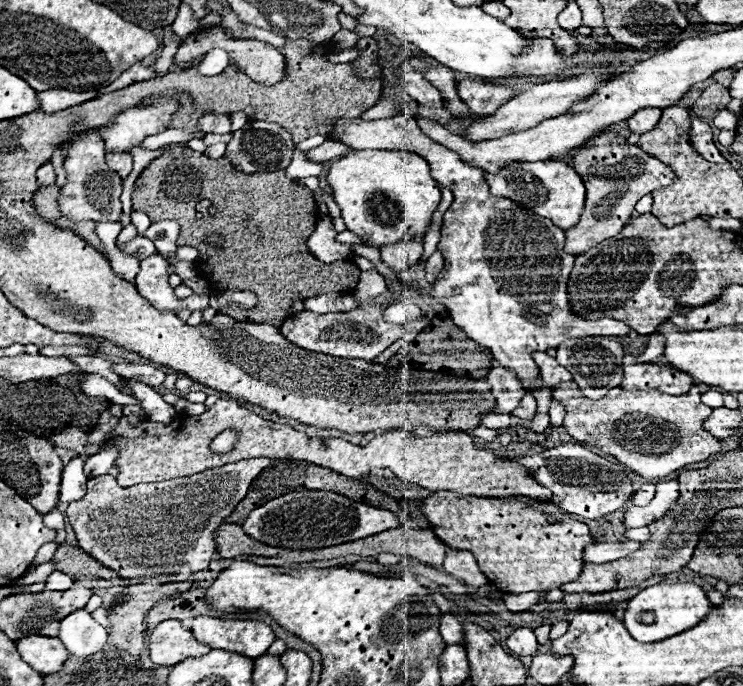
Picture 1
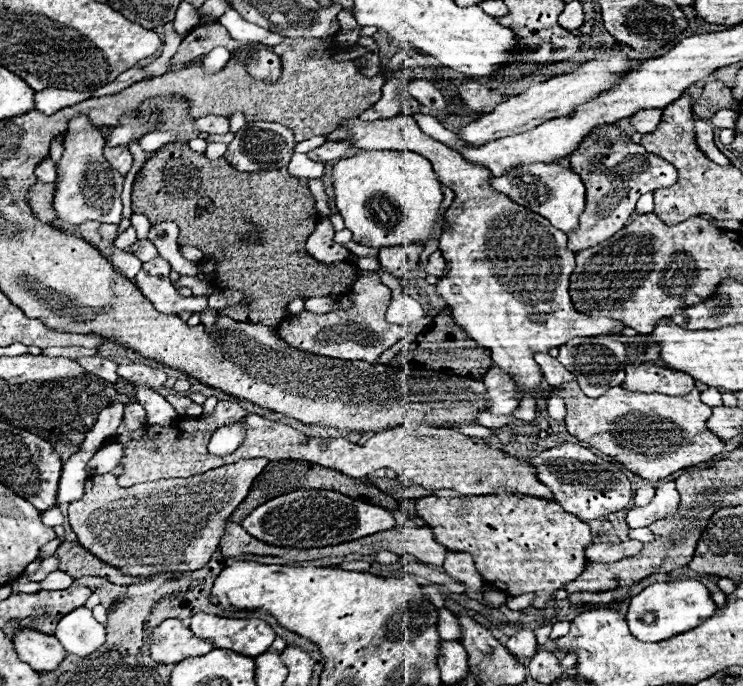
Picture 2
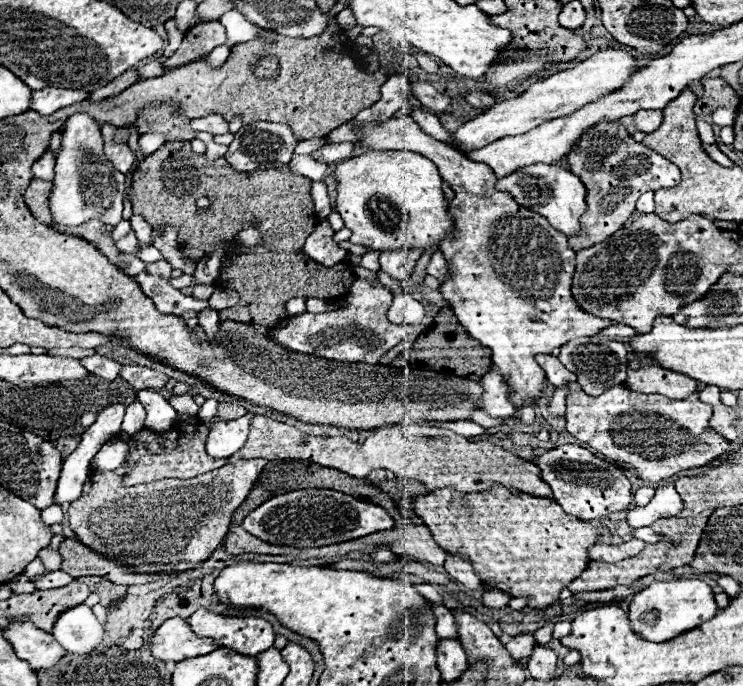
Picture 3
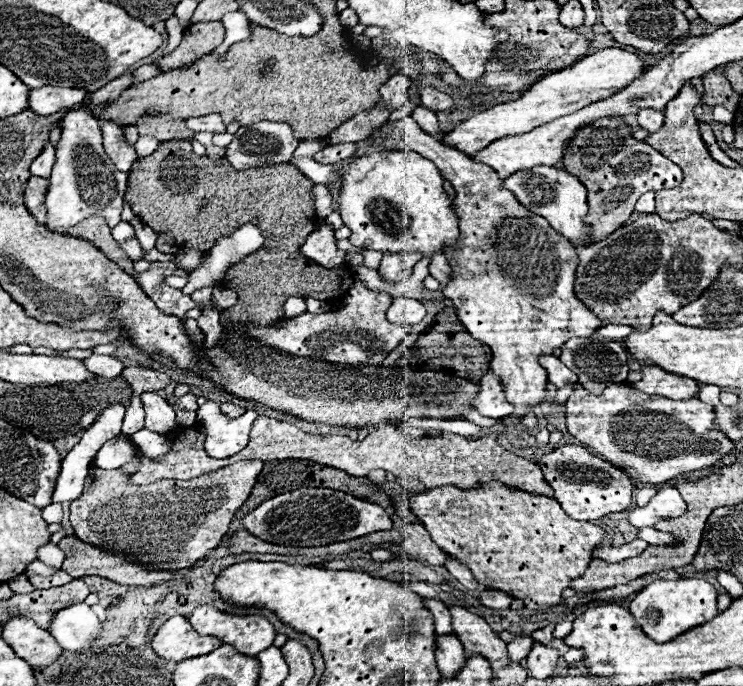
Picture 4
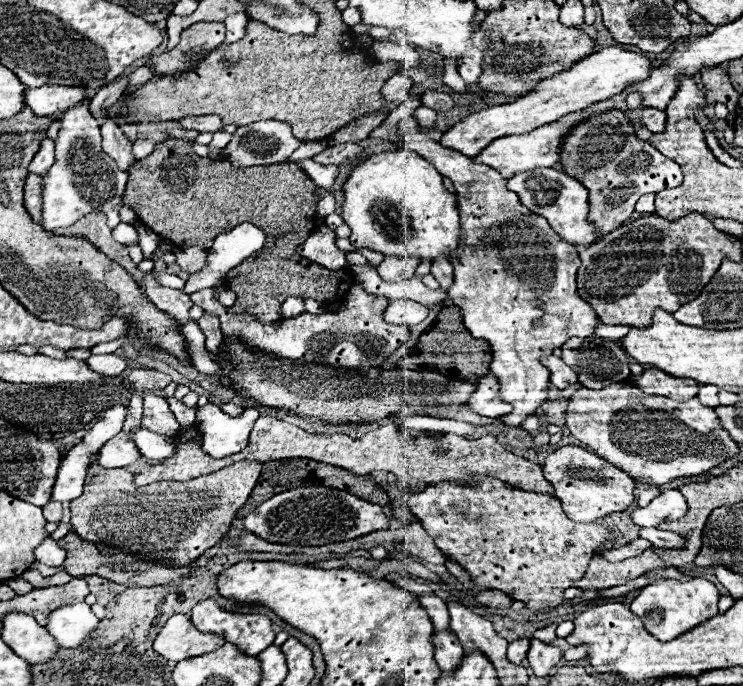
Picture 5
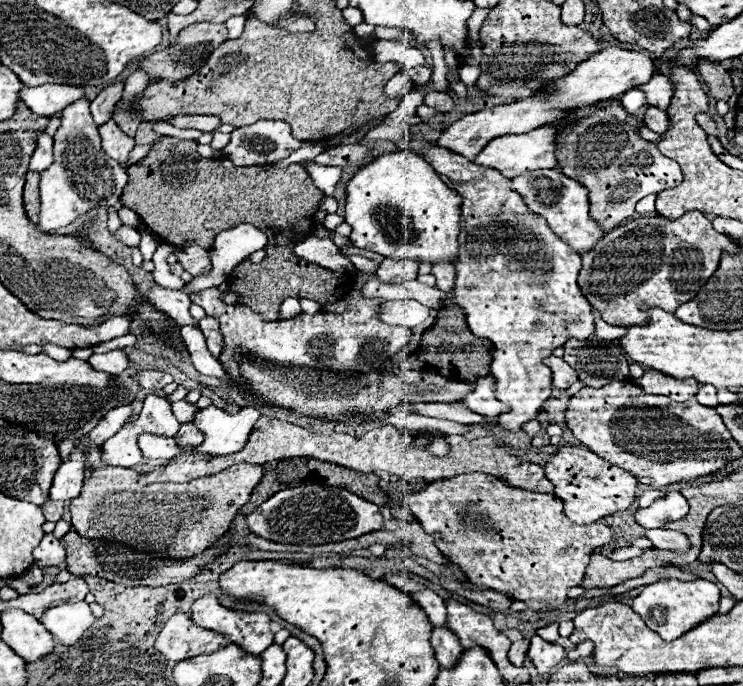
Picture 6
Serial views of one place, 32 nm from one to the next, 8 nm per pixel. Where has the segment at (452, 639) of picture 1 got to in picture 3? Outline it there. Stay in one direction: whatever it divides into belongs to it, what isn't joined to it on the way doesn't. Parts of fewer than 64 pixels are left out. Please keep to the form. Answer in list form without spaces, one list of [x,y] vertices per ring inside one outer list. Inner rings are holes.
[[[430,602],[430,608],[432,608],[434,616],[436,616],[436,634],[440,638],[458,638],[452,612],[446,606],[434,604],[434,602]]]

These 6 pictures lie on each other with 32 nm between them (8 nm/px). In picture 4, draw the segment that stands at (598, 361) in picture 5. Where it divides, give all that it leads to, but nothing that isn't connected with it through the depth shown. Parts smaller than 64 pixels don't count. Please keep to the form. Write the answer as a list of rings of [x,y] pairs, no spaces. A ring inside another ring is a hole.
[[[598,334],[588,338],[570,338],[562,346],[560,360],[578,374],[578,382],[590,392],[602,392],[610,384],[624,382],[628,376],[628,352],[620,342],[610,342]]]

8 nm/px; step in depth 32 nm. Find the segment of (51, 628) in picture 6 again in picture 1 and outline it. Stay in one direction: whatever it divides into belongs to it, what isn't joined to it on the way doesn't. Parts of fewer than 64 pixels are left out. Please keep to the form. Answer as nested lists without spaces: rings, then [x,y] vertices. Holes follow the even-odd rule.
[[[80,608],[60,622],[58,638],[70,654],[86,658],[104,648],[108,632],[92,618],[92,614],[86,608]]]

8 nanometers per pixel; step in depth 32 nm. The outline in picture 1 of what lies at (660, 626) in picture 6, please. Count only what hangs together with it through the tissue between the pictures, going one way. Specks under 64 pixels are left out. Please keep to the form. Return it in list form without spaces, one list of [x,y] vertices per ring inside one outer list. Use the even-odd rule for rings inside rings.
[[[660,582],[650,588],[644,588],[640,594],[630,598],[624,614],[624,624],[638,642],[660,642],[694,628],[712,612],[712,608],[714,606],[706,598],[706,590],[696,582]]]

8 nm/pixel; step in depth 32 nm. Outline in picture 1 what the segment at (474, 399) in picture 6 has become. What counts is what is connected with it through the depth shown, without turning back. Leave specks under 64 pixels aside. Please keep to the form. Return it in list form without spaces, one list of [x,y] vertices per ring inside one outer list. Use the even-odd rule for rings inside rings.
[[[498,364],[490,368],[486,382],[490,384],[490,394],[494,396],[494,414],[510,414],[526,394],[514,372],[506,372]]]

